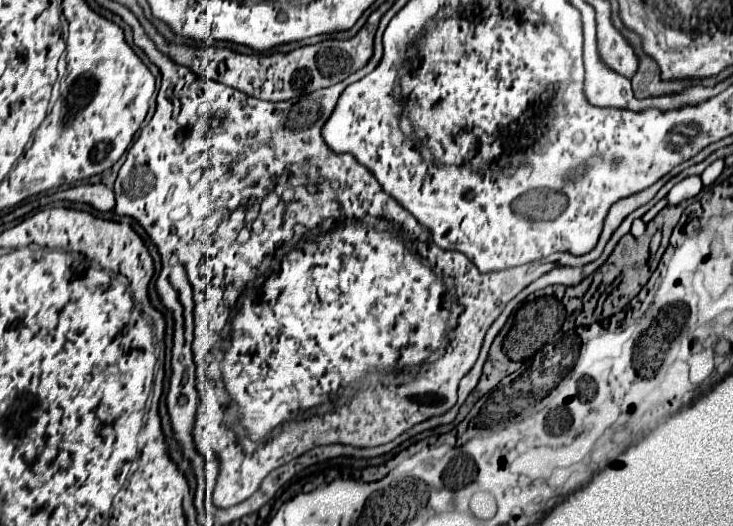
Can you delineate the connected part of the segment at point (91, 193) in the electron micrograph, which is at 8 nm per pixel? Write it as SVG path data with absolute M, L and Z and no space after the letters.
M97 183L97 185L79 185L79 187L71 187L67 191L59 191L57 199L61 199L61 201L67 199L67 201L89 203L97 211L111 211L115 207L115 195L103 183Z

